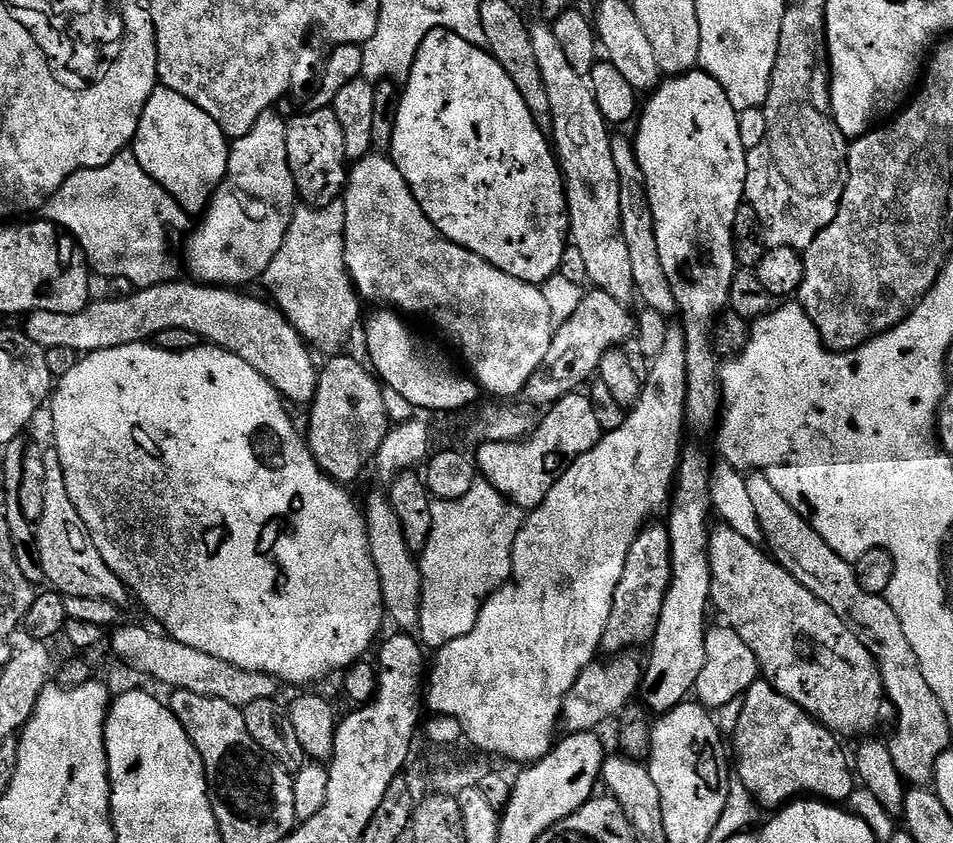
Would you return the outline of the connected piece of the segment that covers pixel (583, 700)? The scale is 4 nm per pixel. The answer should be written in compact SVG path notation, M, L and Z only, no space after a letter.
M616 654L605 664L593 662L574 682L572 689L564 699L562 713L563 727L568 727L569 733L591 732L599 729L599 724L604 724L608 719L619 717L629 704L637 699L640 691L640 682L644 679L642 660L636 654Z

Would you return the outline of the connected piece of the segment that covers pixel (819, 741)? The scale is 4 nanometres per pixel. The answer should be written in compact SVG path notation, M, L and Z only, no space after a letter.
M763 678L755 680L742 699L742 714L734 733L734 772L761 809L776 810L797 798L848 801L854 787L854 768L836 733L802 706L790 702L786 694L778 694Z

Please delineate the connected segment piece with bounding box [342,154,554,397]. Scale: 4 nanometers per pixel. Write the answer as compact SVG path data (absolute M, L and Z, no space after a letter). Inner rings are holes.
M369 154L364 159L355 161L351 165L348 173L348 182L342 193L342 203L344 206L344 257L346 258L346 266L348 267L348 277L351 278L352 284L355 286L361 301L368 302L368 300L373 300L376 306L387 306L389 309L399 310L409 317L411 317L410 315L425 316L426 319L433 320L452 339L453 346L460 351L461 358L468 363L469 369L467 368L467 371L471 373L477 385L487 395L489 392L492 396L517 395L519 397L523 393L524 387L526 387L531 376L544 367L544 359L547 358L547 351L550 350L554 333L554 325L550 318L550 306L546 306L546 298L543 291L537 285L522 282L518 278L514 278L510 274L506 274L502 270L490 266L490 262L478 258L478 254L474 254L470 250L466 250L462 246L450 242L438 231L434 226L434 222L430 222L430 218L426 218L422 206L418 206L418 202L406 182L406 178L402 178L402 174L398 170L396 163L387 155L376 155Z

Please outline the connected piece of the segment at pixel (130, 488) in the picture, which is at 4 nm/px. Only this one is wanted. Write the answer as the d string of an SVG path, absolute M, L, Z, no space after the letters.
M148 342L131 344L130 346L114 346L114 350L98 350L97 352L89 352L83 358L77 359L74 370L70 370L70 374L59 377L58 383L55 385L54 391L50 397L50 409L52 408L52 436L54 447L58 458L62 462L62 474L66 482L66 494L70 494L70 502L74 502L74 510L78 510L78 514L82 518L84 528L88 531L88 536L94 542L94 546L98 550L98 554L102 554L102 562L106 562L106 566L110 566L110 570L120 579L125 588L133 597L140 599L140 604L161 624L163 631L168 636L184 643L188 647L194 647L205 654L214 655L224 662L232 663L236 667L240 667L244 671L265 672L272 675L279 682L288 684L308 684L304 686L312 686L315 680L320 680L323 676L328 676L331 672L343 673L352 667L353 664L363 661L364 656L377 643L376 635L380 632L380 627L386 624L386 613L384 611L384 599L382 598L382 590L380 589L380 579L376 573L376 567L372 564L372 555L370 554L370 542L368 541L368 521L364 519L364 513L361 505L356 505L354 501L348 497L349 489L331 480L326 473L318 466L318 462L312 456L312 451L308 448L307 439L298 429L292 425L292 420L288 417L285 401L282 399L275 386L267 380L262 374L258 374L258 370L254 370L254 366L250 366L246 362L242 362L242 358L238 358L233 352L228 352L225 348L217 348L215 346L201 346L199 348L191 348L185 352L171 352L170 350L162 350Z

